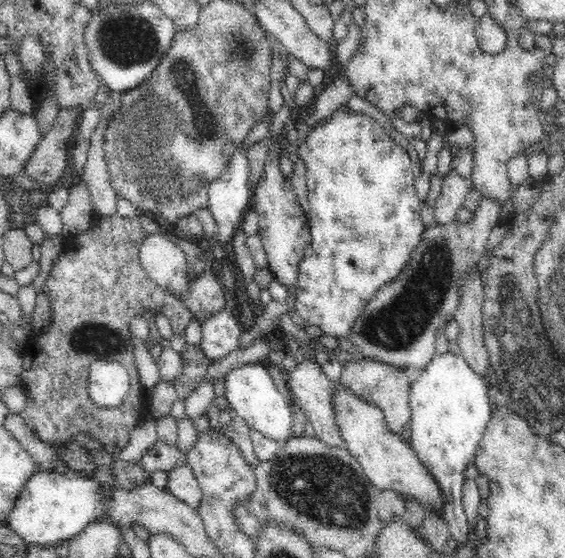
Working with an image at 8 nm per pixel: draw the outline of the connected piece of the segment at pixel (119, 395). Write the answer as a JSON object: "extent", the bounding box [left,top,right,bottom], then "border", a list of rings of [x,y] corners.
{"extent":[87,360,131,409],"border":[[[96,360],[88,370],[87,394],[96,408],[112,409],[126,404],[131,393],[131,380],[119,362]]]}

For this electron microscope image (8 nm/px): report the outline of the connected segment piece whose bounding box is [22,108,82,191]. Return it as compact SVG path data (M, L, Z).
M59 109L55 123L24 164L24 174L34 180L38 190L46 191L62 177L68 164L68 146L73 139L79 120L80 109Z

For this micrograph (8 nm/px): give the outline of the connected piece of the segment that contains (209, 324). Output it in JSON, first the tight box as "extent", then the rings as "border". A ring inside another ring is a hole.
{"extent":[199,308,240,362],"border":[[[222,308],[201,323],[202,338],[199,347],[206,359],[216,362],[238,348],[240,326],[232,311]]]}

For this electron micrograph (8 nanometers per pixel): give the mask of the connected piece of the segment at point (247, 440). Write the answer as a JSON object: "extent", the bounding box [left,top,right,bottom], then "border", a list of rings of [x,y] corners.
{"extent":[205,395,260,467],"border":[[[224,395],[212,401],[205,415],[209,419],[211,429],[226,435],[238,449],[242,450],[242,457],[248,465],[256,467],[260,464],[246,420],[235,414],[235,410],[230,407]]]}

